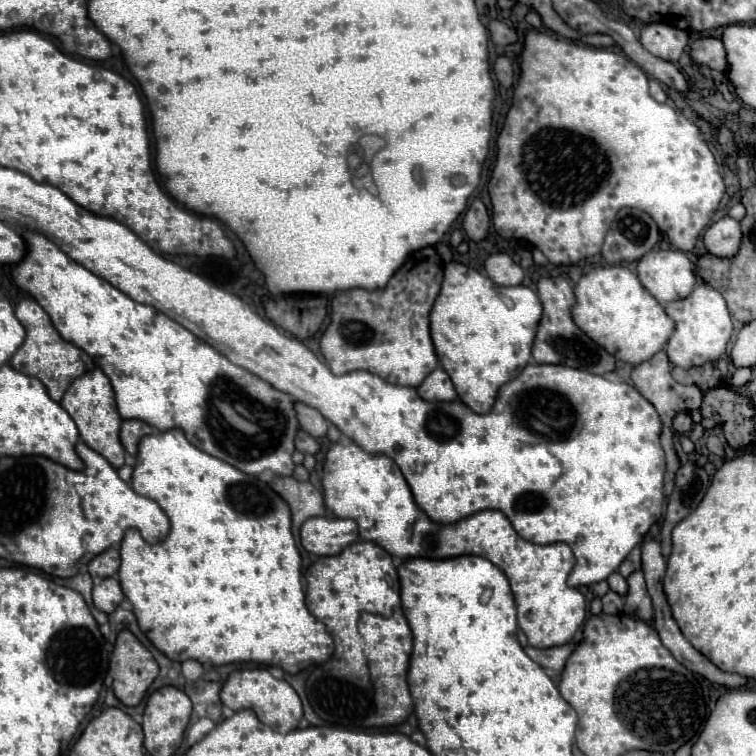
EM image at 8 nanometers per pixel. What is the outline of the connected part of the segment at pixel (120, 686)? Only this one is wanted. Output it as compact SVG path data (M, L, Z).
M123 629L117 635L115 649L109 659L109 673L113 677L115 697L123 705L139 705L149 685L159 673L153 655L139 643L139 639Z

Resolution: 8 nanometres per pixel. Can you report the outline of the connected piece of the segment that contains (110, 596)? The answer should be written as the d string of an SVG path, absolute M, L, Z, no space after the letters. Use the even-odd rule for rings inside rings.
M117 577L101 579L101 583L93 587L93 603L99 611L113 613L121 601L123 601L123 591Z

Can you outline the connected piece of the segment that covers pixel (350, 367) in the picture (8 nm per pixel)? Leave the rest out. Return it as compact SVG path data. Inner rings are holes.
M423 247L415 251L403 267L389 279L387 287L377 291L351 289L333 295L331 299L331 321L321 337L319 349L327 359L331 371L335 375L343 375L349 371L369 371L377 373L381 379L393 385L409 385L419 387L419 383L439 365L435 357L435 349L429 335L429 311L433 307L435 297L439 295L443 279L443 261L433 247Z

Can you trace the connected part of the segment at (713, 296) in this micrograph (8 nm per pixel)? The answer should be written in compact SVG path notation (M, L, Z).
M701 283L693 289L689 297L667 303L665 313L669 313L669 317L675 321L675 331L669 337L665 349L673 365L689 369L709 361L717 361L725 353L727 341L731 339L733 333L733 325L731 325L731 315L727 311L725 299L721 297L721 293L717 293L717 289Z

